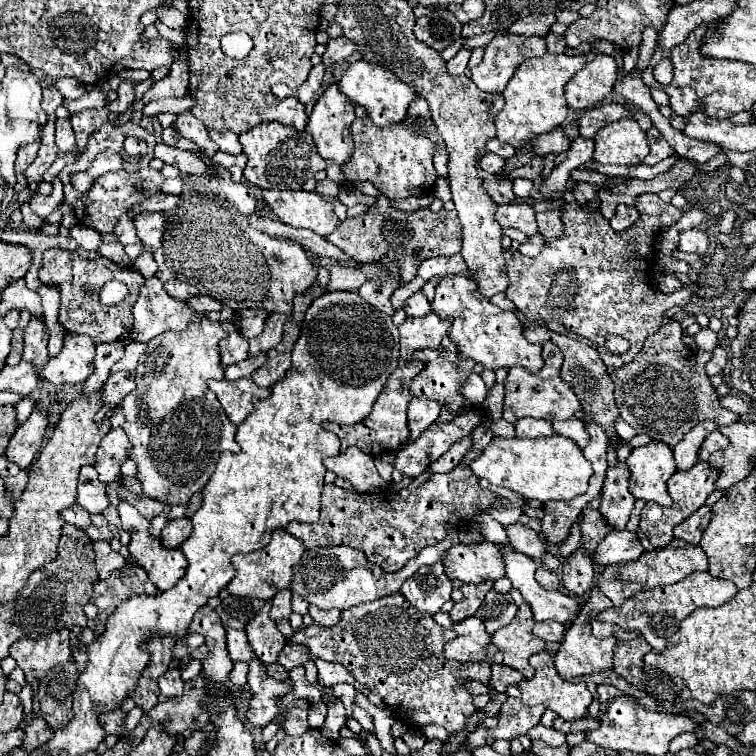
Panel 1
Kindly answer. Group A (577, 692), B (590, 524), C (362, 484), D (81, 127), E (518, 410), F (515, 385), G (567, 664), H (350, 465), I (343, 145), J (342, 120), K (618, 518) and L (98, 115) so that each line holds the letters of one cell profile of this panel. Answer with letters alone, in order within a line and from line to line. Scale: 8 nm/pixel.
A
B
C H
D L
E F
G
I J
K

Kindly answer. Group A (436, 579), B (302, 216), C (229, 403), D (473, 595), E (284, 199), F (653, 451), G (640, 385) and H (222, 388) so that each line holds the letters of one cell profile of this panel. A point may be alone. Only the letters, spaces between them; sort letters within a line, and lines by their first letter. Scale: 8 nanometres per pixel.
A
B E
C H
D
F
G

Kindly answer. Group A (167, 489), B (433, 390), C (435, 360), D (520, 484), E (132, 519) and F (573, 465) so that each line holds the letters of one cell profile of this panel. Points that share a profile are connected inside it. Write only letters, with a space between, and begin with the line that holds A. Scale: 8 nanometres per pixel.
A
B C
D F
E

